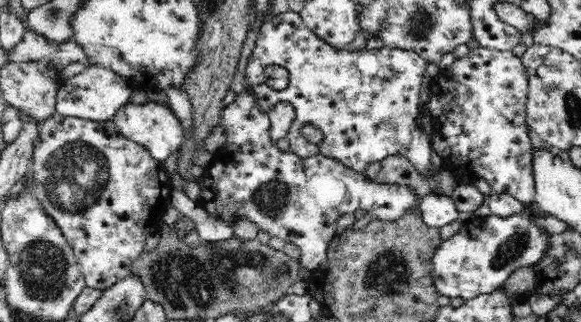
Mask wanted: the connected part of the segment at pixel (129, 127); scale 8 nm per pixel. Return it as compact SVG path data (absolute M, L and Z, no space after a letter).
M149 101L147 104L122 105L111 120L118 131L129 140L144 146L150 156L160 163L182 148L185 142L186 131L181 126L180 120L168 105Z

